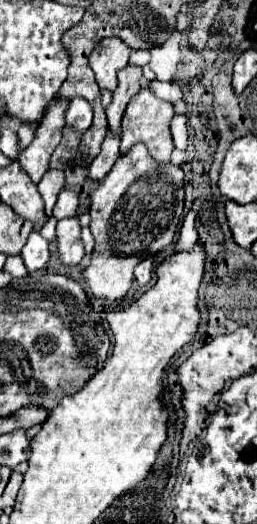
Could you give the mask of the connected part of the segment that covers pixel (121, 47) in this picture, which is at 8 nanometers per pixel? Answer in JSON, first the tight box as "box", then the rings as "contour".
{"box":[89,37,129,93],"contour":[[[119,37],[103,39],[95,51],[91,51],[89,67],[101,89],[109,89],[111,93],[117,89],[117,73],[129,65],[129,51]]]}

